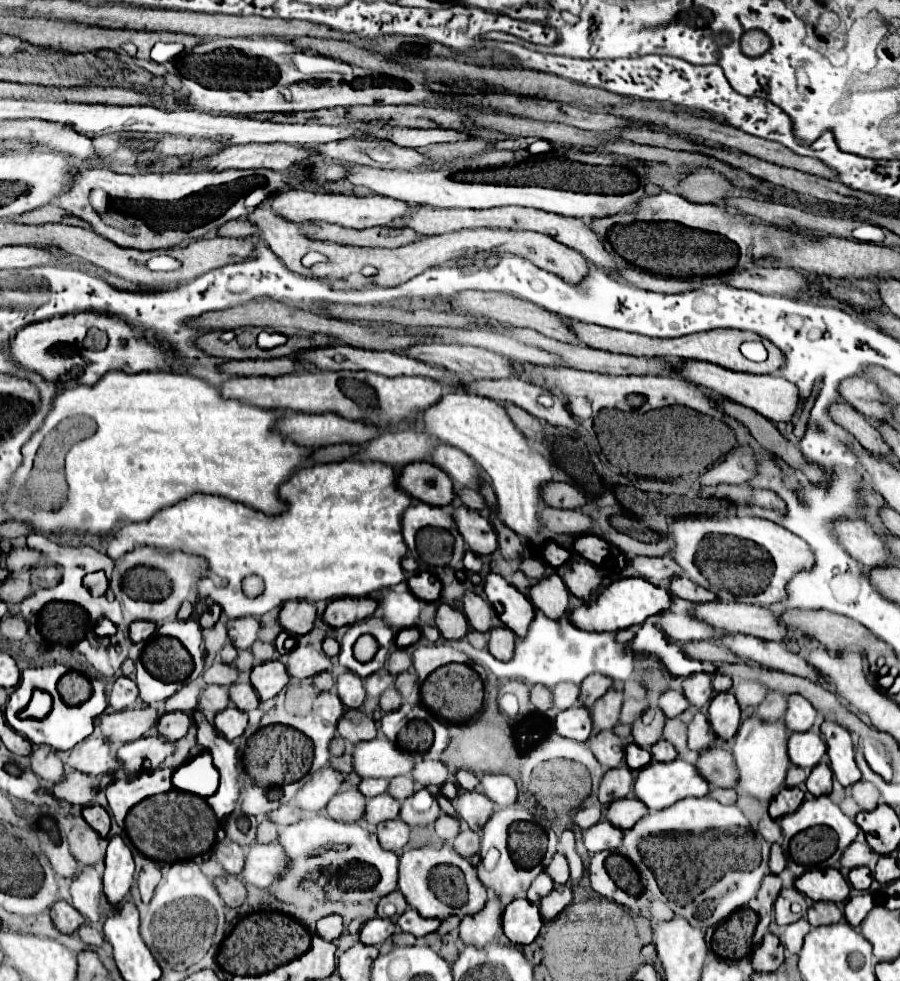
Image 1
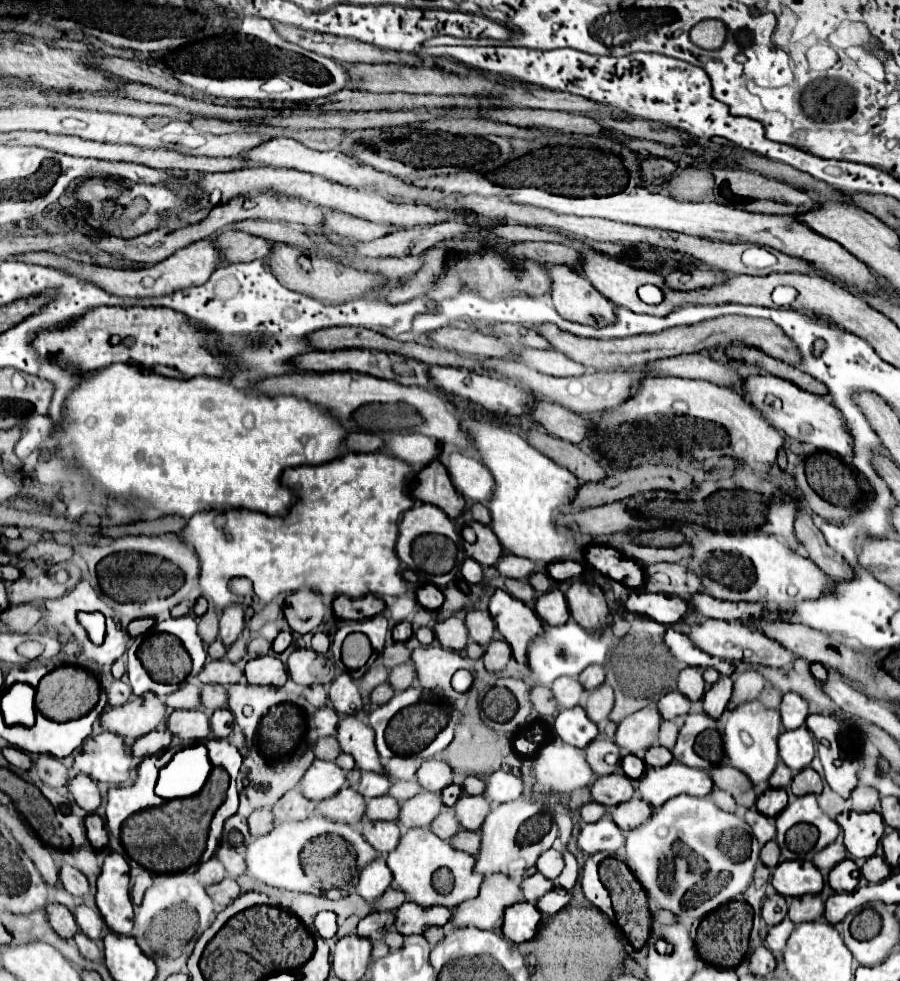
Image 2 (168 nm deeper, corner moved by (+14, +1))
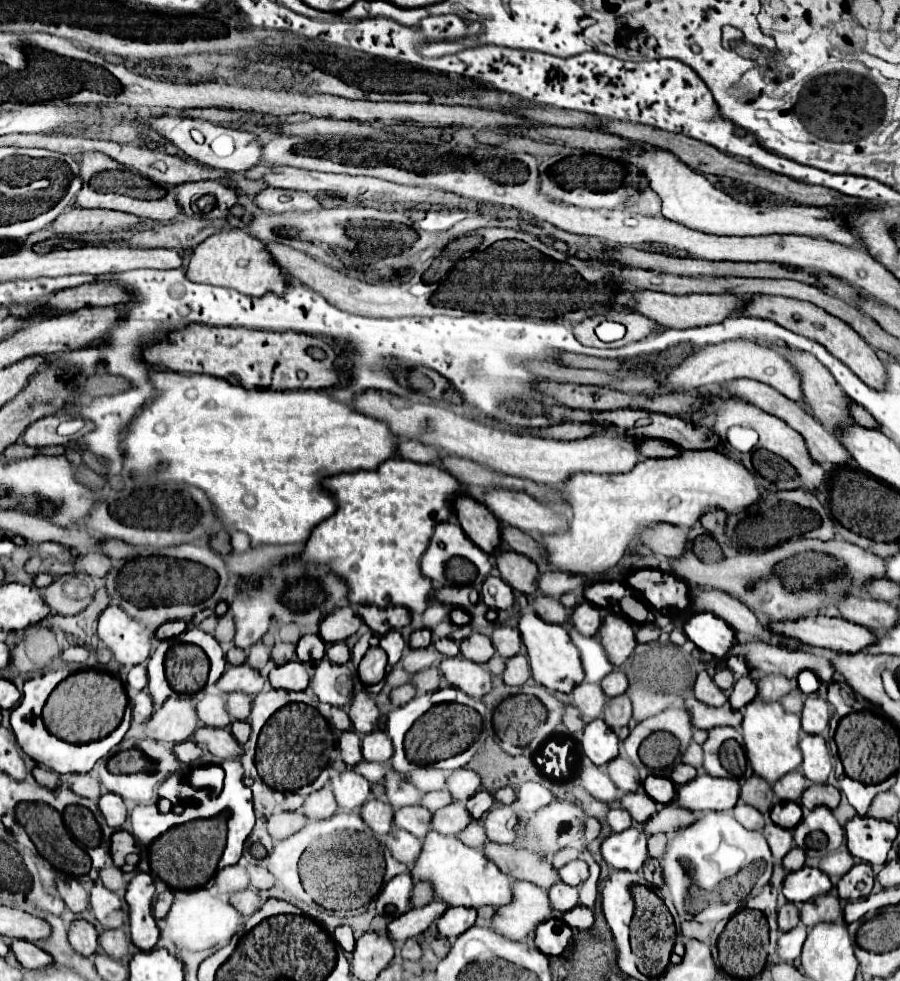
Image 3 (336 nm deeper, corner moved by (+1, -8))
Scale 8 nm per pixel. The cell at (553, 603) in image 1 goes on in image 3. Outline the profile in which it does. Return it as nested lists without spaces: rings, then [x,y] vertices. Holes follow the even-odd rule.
[[[579,603],[573,613],[569,615],[569,623],[585,637],[591,637],[597,633],[597,625],[601,625],[601,615],[597,613],[597,607],[591,603]]]

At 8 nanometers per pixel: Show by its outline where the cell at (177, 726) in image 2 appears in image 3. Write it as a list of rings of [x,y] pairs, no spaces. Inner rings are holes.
[[[199,727],[193,733],[193,739],[197,745],[207,747],[213,755],[221,759],[233,759],[241,755],[241,745],[231,735],[229,729],[215,729],[215,727]]]

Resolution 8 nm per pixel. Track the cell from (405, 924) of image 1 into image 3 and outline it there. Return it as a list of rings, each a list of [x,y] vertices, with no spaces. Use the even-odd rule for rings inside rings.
[[[449,907],[439,919],[437,919],[437,933],[447,939],[455,939],[461,933],[465,933],[469,927],[475,925],[477,911],[465,909],[465,907]]]

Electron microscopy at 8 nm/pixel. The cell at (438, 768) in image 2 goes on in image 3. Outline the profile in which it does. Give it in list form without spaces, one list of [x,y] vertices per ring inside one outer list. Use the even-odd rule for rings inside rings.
[[[459,769],[447,777],[447,789],[451,797],[457,801],[467,801],[473,793],[479,791],[479,787],[481,787],[481,781],[477,773],[467,771],[467,769]]]

